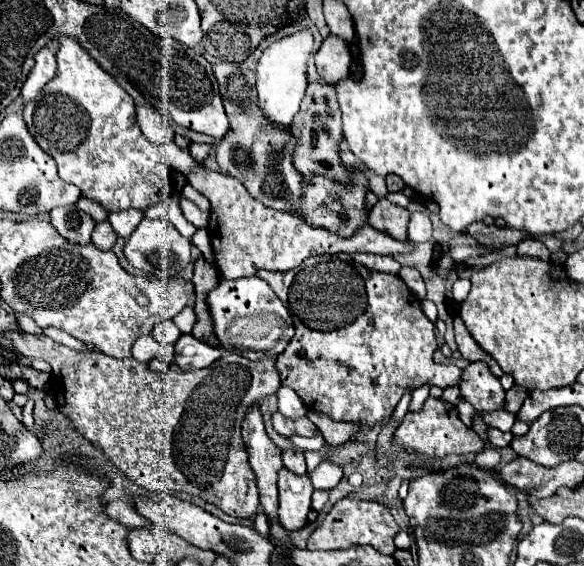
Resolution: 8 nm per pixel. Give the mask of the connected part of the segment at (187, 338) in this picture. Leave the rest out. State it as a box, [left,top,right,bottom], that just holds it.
[175,334,223,371]

